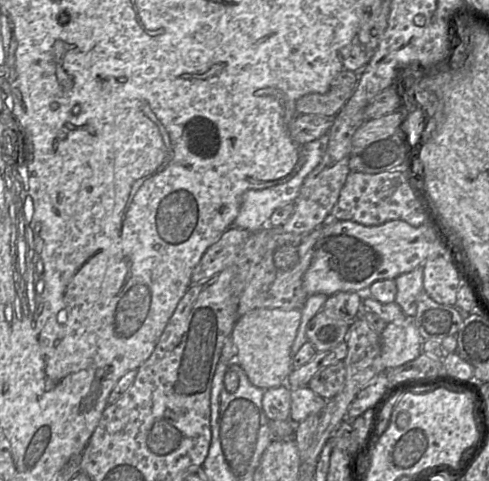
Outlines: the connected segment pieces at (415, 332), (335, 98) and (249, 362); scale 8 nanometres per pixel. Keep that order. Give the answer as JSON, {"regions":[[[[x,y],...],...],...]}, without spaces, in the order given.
{"regions":[[[[406,317],[402,323],[386,324],[380,336],[381,358],[386,370],[414,360],[422,352],[424,340],[414,317]]],[[[343,68],[332,80],[327,92],[309,93],[296,101],[297,115],[336,116],[354,94],[357,82],[358,74]]],[[[253,309],[240,317],[230,334],[237,347],[235,362],[243,369],[249,381],[261,389],[286,384],[293,371],[291,348],[301,320],[301,310]]]]}

